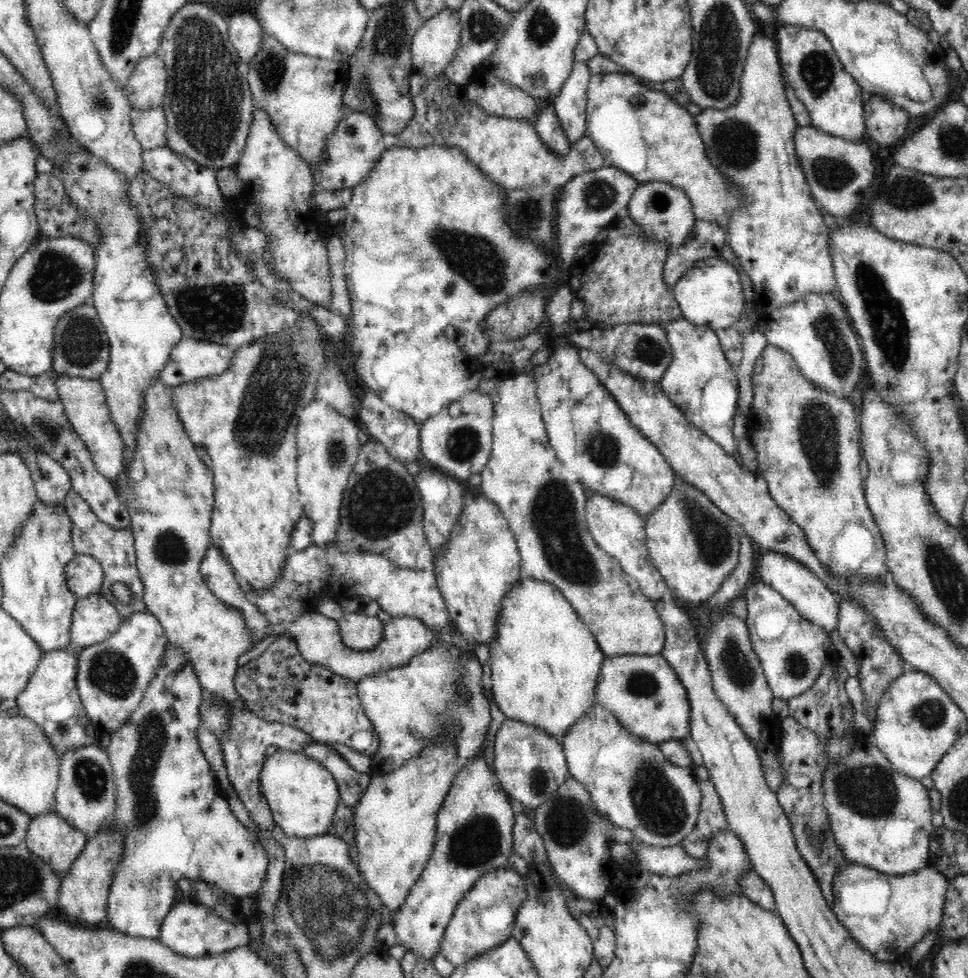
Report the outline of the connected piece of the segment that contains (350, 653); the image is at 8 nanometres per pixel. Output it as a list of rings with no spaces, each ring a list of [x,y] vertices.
[[[315,610],[301,615],[295,622],[292,622],[286,636],[293,639],[300,654],[308,662],[326,666],[334,674],[356,683],[366,676],[406,666],[412,657],[424,652],[431,645],[430,641],[433,638],[432,631],[419,618],[392,617],[392,620],[385,625],[384,636],[374,648],[367,651],[350,649],[340,636],[337,622]]]

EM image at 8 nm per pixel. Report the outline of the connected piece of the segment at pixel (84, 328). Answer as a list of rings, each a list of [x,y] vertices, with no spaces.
[[[90,298],[58,319],[53,336],[53,370],[68,377],[99,379],[110,362],[109,338]]]

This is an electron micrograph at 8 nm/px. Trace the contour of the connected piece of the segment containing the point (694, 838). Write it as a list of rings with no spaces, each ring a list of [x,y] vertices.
[[[692,764],[696,780],[701,788],[701,805],[699,817],[690,834],[680,841],[686,853],[694,858],[704,858],[710,840],[726,830],[727,818],[725,817],[722,799],[712,782],[710,772],[706,767]]]

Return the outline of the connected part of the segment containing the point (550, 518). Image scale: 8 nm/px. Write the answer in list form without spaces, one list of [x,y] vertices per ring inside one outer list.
[[[524,372],[514,374],[503,374],[498,376],[498,384],[490,391],[493,402],[493,443],[491,450],[491,457],[488,459],[486,466],[481,470],[479,477],[477,478],[480,482],[480,488],[482,492],[479,492],[484,496],[487,501],[493,502],[500,511],[504,513],[504,517],[509,523],[510,531],[514,534],[518,548],[519,556],[521,557],[522,564],[522,575],[532,577],[537,581],[549,582],[550,585],[554,585],[560,592],[566,597],[566,600],[570,602],[578,616],[584,622],[584,625],[592,632],[595,639],[597,640],[600,650],[604,653],[605,657],[615,657],[622,655],[653,655],[662,652],[666,632],[664,624],[658,612],[656,612],[655,601],[644,596],[644,593],[640,590],[637,580],[634,580],[629,574],[626,574],[620,562],[616,558],[608,555],[602,550],[596,541],[591,536],[586,514],[586,494],[584,494],[584,488],[582,487],[579,477],[576,473],[573,473],[565,464],[556,456],[556,451],[552,448],[549,441],[549,436],[543,421],[541,404],[536,396],[536,383],[531,379],[530,374],[527,375]]]

